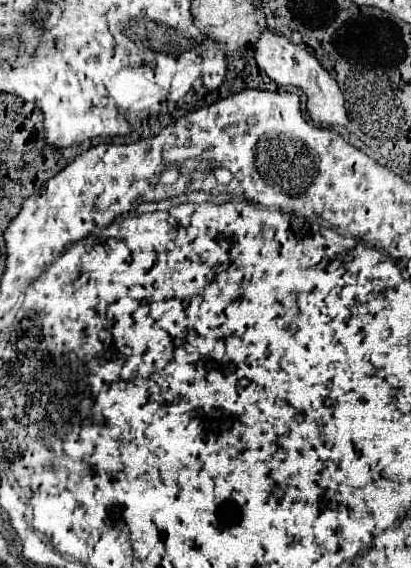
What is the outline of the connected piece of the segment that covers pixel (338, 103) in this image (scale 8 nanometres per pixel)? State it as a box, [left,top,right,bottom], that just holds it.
[254,28,348,126]

